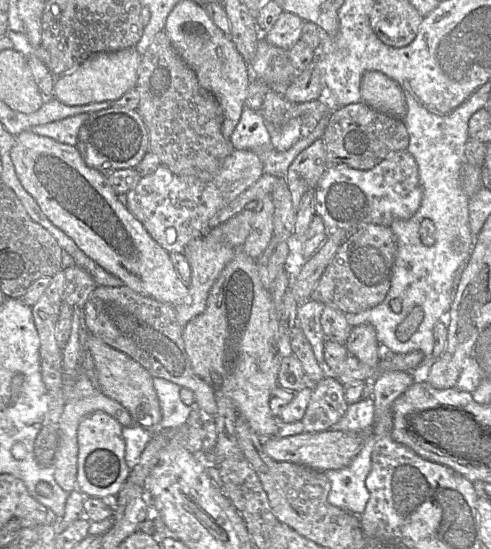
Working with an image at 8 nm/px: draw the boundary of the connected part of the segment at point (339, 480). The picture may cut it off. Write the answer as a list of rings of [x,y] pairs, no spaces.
[[[369,434],[365,437],[360,452],[349,465],[324,472],[331,482],[327,500],[332,506],[358,517],[364,512],[370,495],[365,481],[371,470],[371,454],[374,445],[375,438]]]

